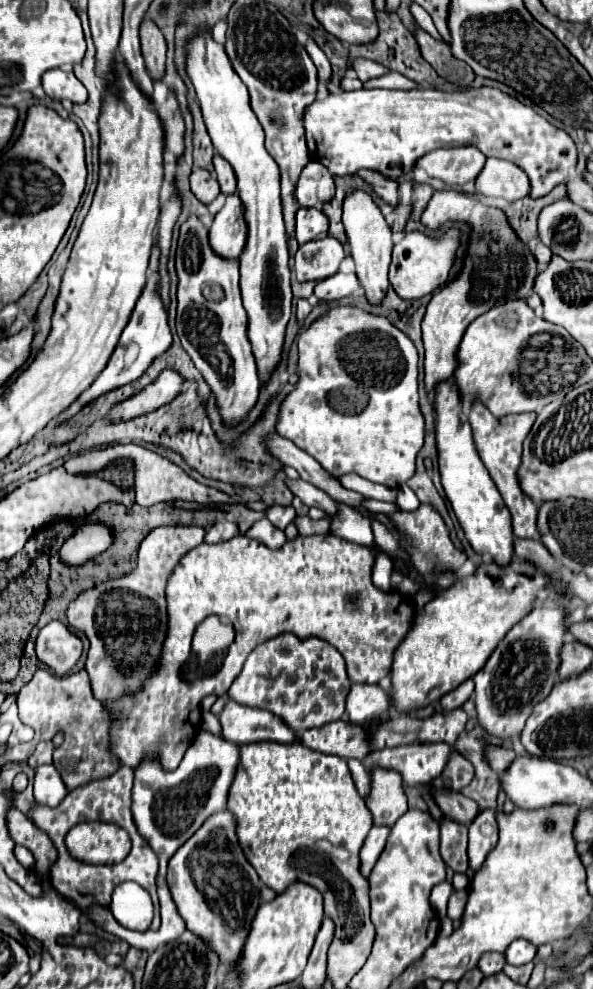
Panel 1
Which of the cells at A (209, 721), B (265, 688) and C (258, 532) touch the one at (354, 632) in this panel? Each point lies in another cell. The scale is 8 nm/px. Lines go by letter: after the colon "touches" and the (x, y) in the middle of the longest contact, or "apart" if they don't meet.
A: touches (200, 720)
B: touches (300, 638)
C: touches (265, 545)

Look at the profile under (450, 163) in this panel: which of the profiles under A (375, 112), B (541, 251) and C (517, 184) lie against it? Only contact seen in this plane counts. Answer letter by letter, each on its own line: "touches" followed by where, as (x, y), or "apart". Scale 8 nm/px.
A: touches (452, 147)
B: apart
C: touches (481, 169)

